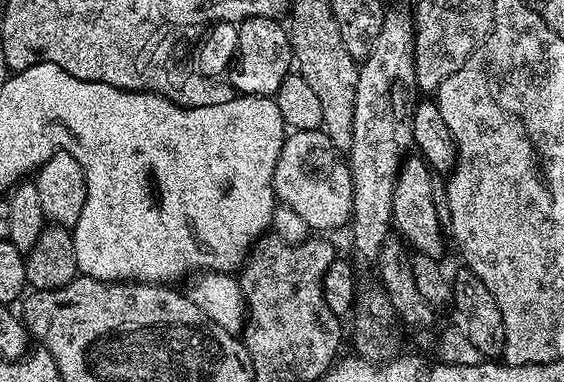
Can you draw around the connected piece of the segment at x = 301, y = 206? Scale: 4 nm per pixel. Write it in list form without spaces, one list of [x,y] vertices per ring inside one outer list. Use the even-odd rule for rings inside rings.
[[[296,129],[293,133],[285,134],[284,144],[280,147],[278,158],[275,160],[276,168],[271,168],[272,189],[275,198],[281,204],[289,207],[309,228],[317,227],[317,232],[328,233],[324,231],[336,231],[339,227],[346,228],[353,222],[352,206],[352,184],[344,181],[341,187],[336,187],[336,179],[332,174],[336,171],[337,148],[334,146],[331,137],[323,129]]]

